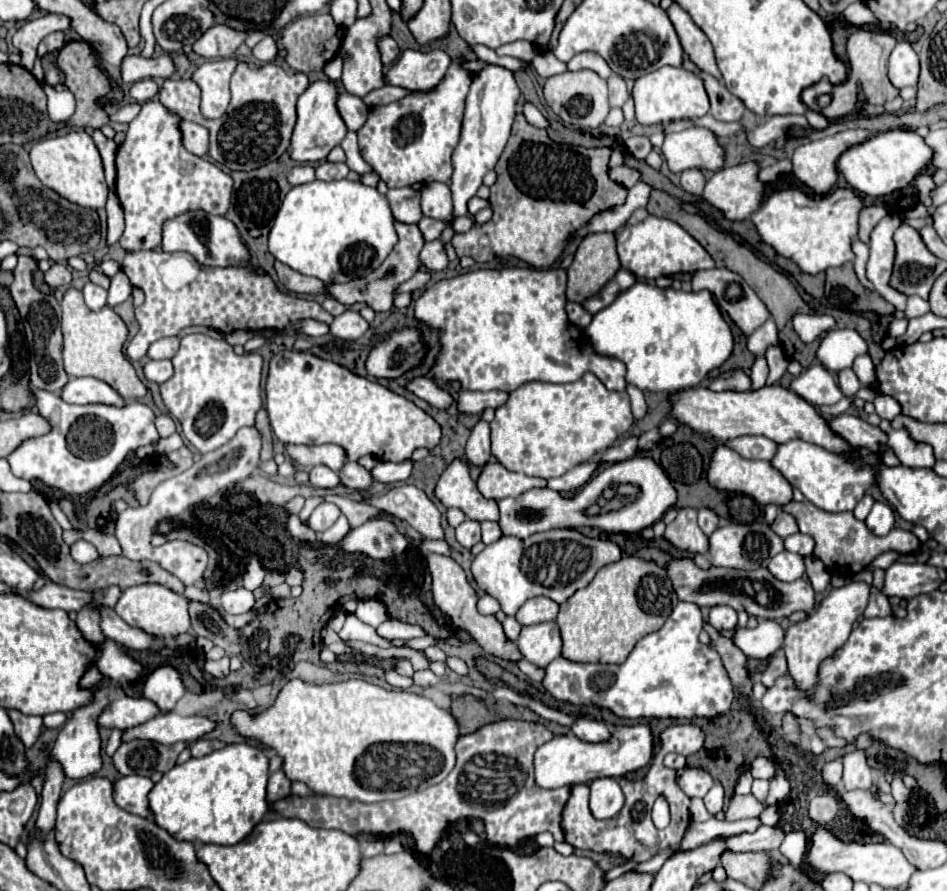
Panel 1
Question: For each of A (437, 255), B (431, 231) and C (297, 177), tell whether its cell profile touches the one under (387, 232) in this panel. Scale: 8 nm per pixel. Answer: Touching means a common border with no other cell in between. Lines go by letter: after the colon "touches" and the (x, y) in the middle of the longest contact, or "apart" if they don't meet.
A: apart
B: apart
C: touches (304, 183)

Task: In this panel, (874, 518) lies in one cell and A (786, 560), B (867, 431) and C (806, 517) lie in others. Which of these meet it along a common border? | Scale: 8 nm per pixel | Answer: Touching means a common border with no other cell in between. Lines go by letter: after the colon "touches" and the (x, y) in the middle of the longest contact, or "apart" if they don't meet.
A: apart
B: apart
C: touches (877, 534)

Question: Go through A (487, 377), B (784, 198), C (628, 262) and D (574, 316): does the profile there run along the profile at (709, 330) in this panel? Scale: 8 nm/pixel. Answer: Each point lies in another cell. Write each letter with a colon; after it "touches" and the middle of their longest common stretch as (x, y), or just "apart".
A: touches (606, 356)
B: apart
C: touches (644, 280)
D: touches (589, 322)

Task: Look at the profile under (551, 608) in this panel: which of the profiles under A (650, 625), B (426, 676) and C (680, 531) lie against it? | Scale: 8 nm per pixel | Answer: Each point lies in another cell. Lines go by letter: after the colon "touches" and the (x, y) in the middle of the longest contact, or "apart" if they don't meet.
A: touches (558, 612)
B: apart
C: apart

